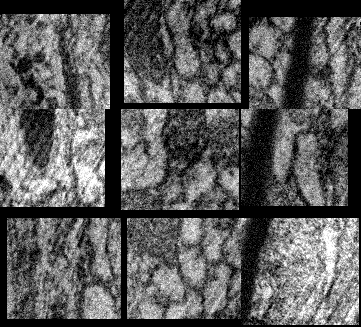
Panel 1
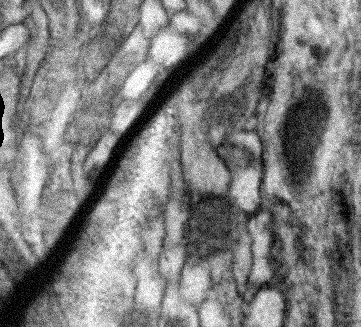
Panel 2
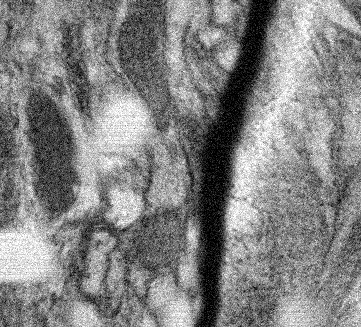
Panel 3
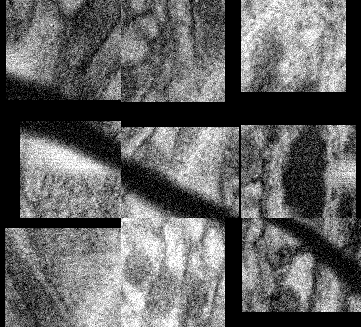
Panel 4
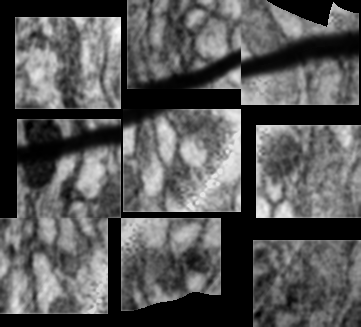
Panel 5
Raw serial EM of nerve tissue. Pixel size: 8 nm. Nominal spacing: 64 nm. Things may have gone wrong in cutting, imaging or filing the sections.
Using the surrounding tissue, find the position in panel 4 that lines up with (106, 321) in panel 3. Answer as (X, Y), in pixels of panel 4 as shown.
(281, 272)

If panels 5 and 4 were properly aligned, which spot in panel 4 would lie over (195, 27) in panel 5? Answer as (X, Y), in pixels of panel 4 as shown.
(150, 33)

